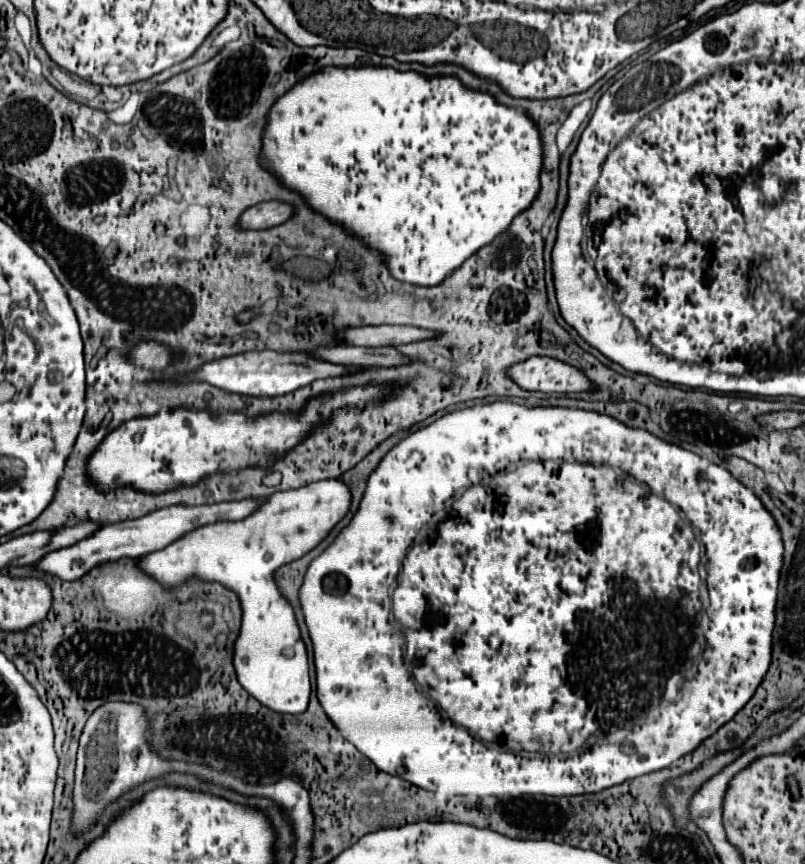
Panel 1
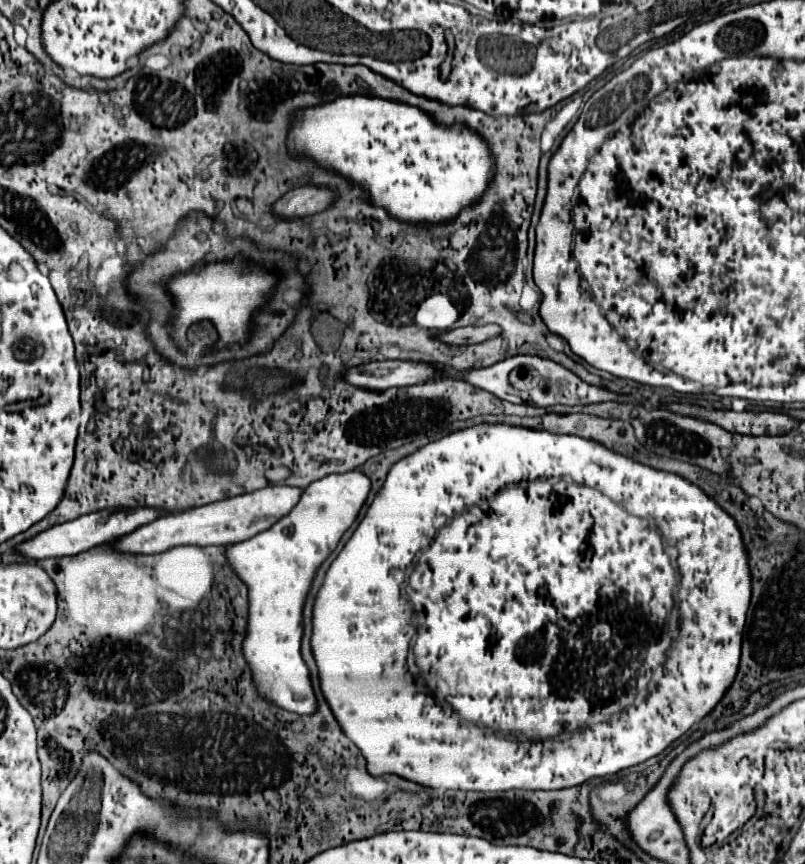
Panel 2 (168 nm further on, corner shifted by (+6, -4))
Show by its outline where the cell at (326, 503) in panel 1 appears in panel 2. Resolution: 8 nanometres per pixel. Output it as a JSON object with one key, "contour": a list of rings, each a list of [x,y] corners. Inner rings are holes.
{"contour":[[[362,471],[328,475],[310,483],[294,509],[270,529],[248,541],[228,545],[224,557],[240,581],[248,587],[248,627],[244,659],[252,671],[256,693],[270,705],[308,715],[316,711],[308,669],[300,657],[302,607],[318,565],[330,555],[344,531],[354,523],[370,491],[370,479]]]}

